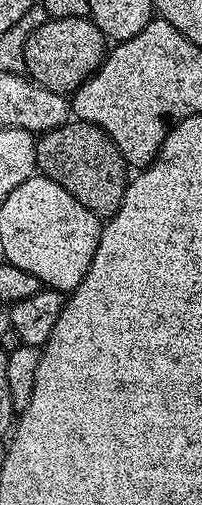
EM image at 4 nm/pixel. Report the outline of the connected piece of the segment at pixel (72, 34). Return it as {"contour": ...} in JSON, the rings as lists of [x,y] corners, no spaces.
{"contour":[[[87,17],[47,18],[27,39],[24,45],[25,74],[40,86],[60,95],[69,96],[77,91],[85,79],[97,71],[108,54],[108,40],[102,30]]]}

